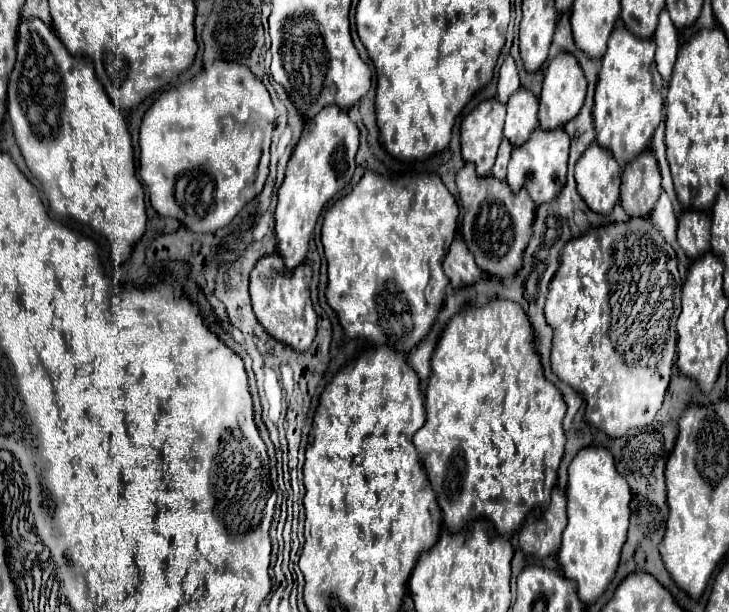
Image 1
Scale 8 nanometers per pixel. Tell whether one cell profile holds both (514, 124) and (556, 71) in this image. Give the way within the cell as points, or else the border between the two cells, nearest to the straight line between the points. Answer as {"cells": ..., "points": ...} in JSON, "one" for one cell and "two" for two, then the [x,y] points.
{"cells":"two","points":[[538,99],[538,121],[540,127]]}

